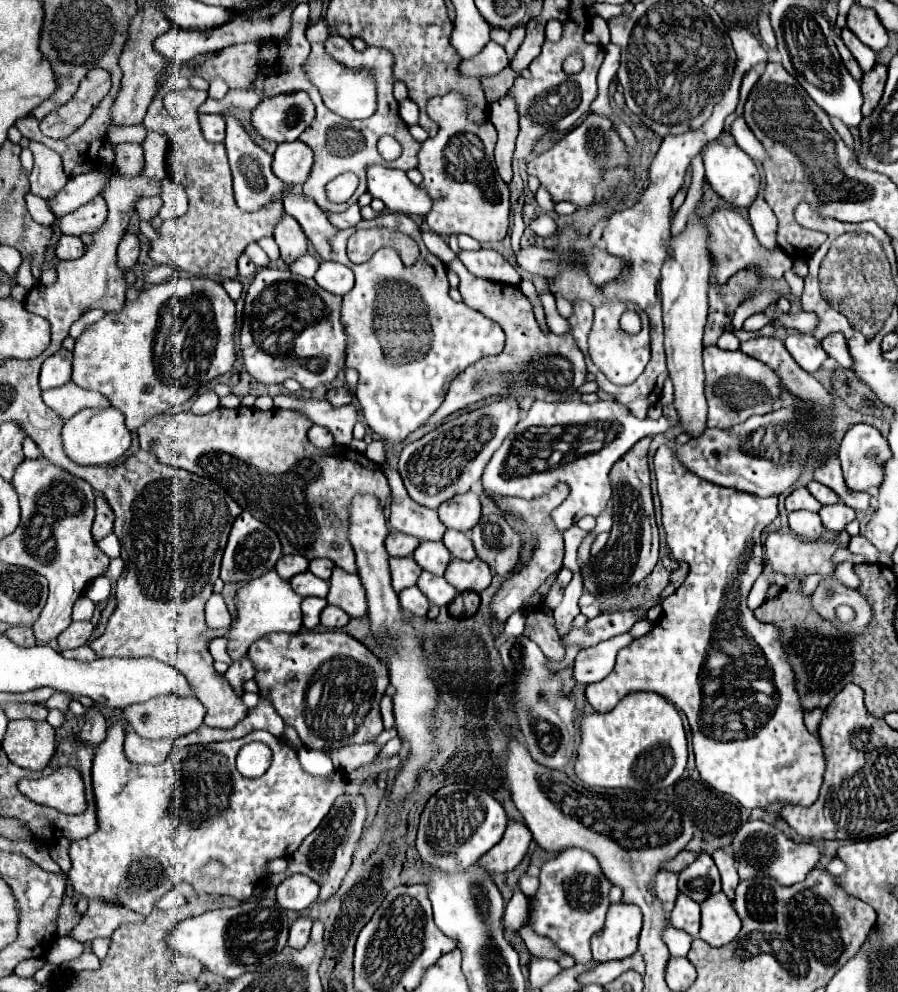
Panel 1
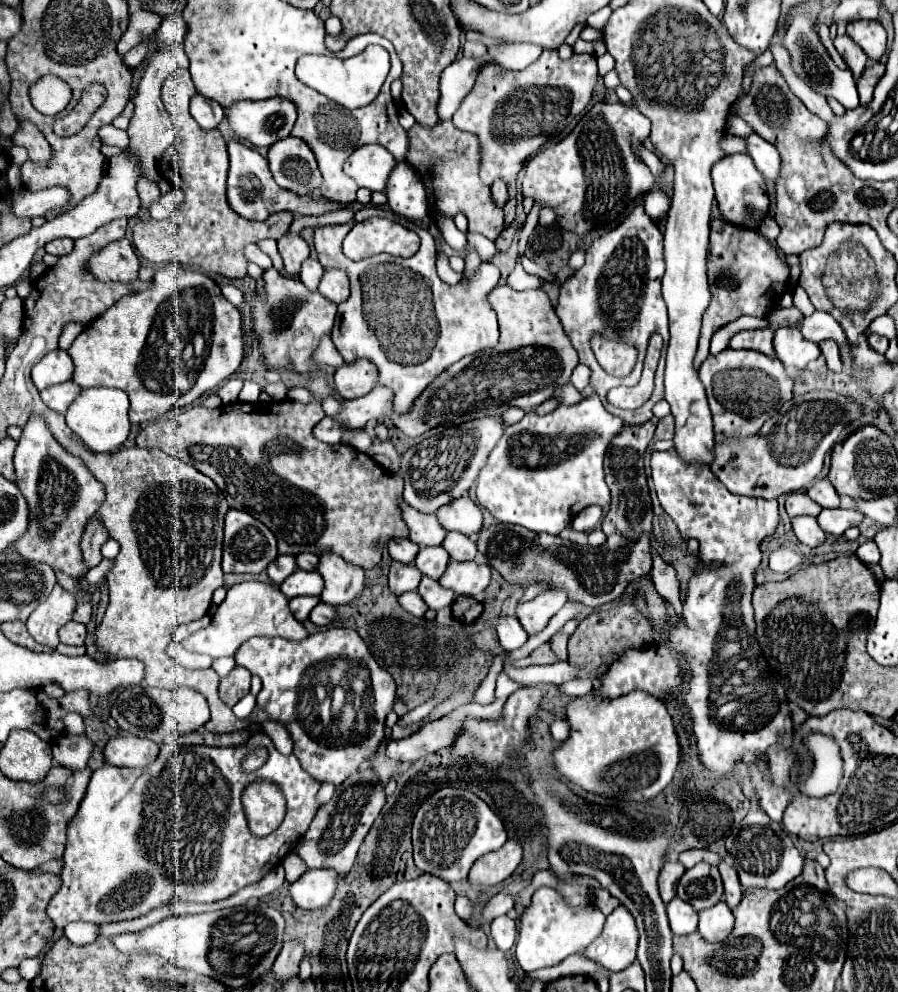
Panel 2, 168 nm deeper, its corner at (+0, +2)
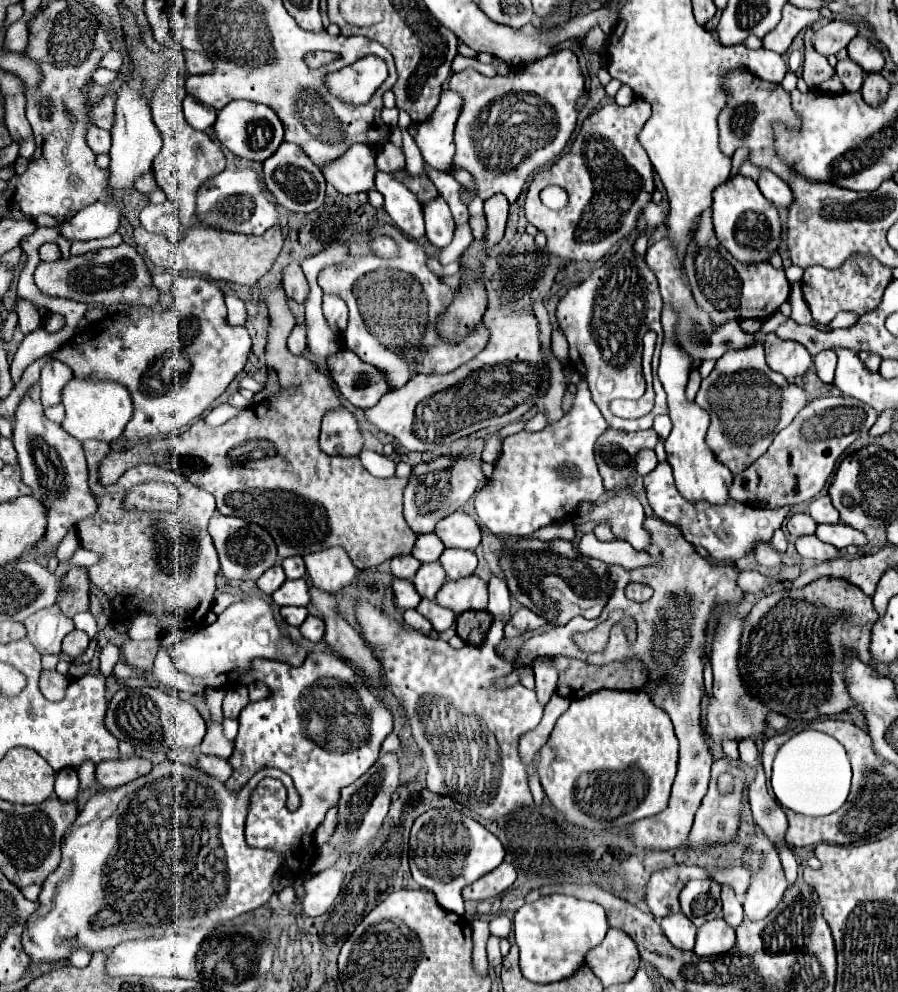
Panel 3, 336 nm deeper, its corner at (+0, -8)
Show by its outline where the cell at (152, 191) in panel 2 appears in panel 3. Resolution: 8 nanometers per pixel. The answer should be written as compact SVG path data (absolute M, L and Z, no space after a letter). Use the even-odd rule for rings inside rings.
M148 171L148 173L144 173L144 175L140 175L138 179L136 179L136 183L134 183L134 187L136 189L140 189L140 193L152 193L158 185L156 185L156 181L154 181L154 173L152 171Z

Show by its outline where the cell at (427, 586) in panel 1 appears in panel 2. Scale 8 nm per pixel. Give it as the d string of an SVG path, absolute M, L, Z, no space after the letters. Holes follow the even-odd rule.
M422 577L418 593L426 601L426 605L430 609L434 609L434 611L440 611L440 609L448 607L454 601L454 597L456 597L450 589L444 589L438 581L432 581L430 577Z

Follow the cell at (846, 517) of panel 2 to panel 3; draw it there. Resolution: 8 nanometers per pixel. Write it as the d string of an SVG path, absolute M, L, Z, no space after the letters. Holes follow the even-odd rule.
M836 523L836 525L818 525L816 529L816 537L820 537L822 541L838 547L838 549L844 549L848 545L856 545L856 547L862 547L868 543L866 535L854 527L848 527L844 523Z

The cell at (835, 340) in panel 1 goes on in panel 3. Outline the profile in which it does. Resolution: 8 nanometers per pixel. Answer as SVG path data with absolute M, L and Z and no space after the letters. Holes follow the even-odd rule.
M820 351L814 357L814 367L816 367L816 375L824 383L832 383L834 371L836 371L836 353L834 351Z

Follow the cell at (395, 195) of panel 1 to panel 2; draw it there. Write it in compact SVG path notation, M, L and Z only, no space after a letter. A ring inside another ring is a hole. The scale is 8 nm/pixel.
M364 145L348 157L344 171L358 183L358 187L366 187L370 191L384 191L392 169L396 167L396 159L380 145Z

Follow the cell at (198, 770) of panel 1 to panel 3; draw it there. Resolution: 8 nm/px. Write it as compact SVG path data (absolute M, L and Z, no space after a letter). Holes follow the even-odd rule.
M164 761L160 765L156 765L150 773L148 773L148 785L140 785L142 789L140 791L134 791L134 799L128 797L128 785L122 785L114 791L106 791L106 789L100 789L96 791L86 807L82 809L82 813L78 813L76 821L70 825L70 829L64 833L62 837L62 861L58 865L58 869L44 881L44 887L42 887L42 895L40 895L40 909L48 907L46 913L40 913L36 911L34 915L28 917L28 923L26 923L26 929L22 933L22 947L24 951L28 953L30 961L34 965L40 965L40 963L56 963L56 961L66 961L70 957L70 953L74 949L86 949L90 953L96 953L96 951L106 951L106 949L112 949L124 941L130 941L130 939L144 939L144 937L160 937L164 935L166 931L178 931L178 929L188 929L188 927L200 927L202 923L226 923L242 913L248 913L264 903L268 903L268 899L272 897L274 889L272 889L272 879L276 875L276 871L280 869L280 855L278 853L272 853L272 851L266 851L266 849L250 849L244 841L244 819L246 819L246 803L248 803L248 797L252 795L252 791L256 789L256 785L264 779L264 777L274 777L274 779L280 779L288 791L288 807L290 811L296 811L300 807L300 797L294 789L294 783L292 779L288 779L288 775L284 775L282 771L276 771L276 769L264 769L264 771L258 771L238 793L232 793L226 789L224 783L204 775L202 771L194 769L194 767L180 767L180 765L174 765L172 761ZM148 799L148 809L142 809L142 807L132 807L132 805L140 805ZM120 849L120 861L108 861L110 857L116 855L116 851Z

